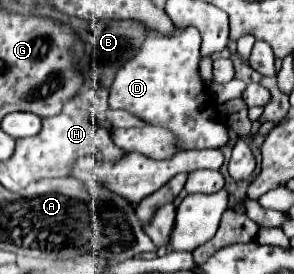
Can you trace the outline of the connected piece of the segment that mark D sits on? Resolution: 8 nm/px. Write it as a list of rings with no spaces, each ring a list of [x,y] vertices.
[[[192,26],[184,28],[182,34],[174,36],[162,36],[150,28],[146,28],[146,40],[142,42],[136,56],[132,56],[114,76],[108,92],[108,104],[110,108],[120,108],[136,118],[144,120],[150,126],[162,126],[170,130],[176,136],[176,148],[178,150],[220,150],[228,144],[228,124],[220,122],[220,114],[216,110],[216,102],[210,98],[208,88],[202,86],[200,74],[198,74],[198,62],[200,62],[200,32]]]

